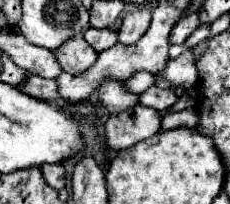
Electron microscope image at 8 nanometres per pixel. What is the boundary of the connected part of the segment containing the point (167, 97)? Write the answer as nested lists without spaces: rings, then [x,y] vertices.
[[[157,85],[149,87],[149,89],[139,97],[139,103],[141,103],[141,105],[151,107],[151,109],[157,109],[157,111],[169,109],[175,101],[177,101],[177,97],[175,97],[175,91],[173,91],[173,89],[159,89]]]

